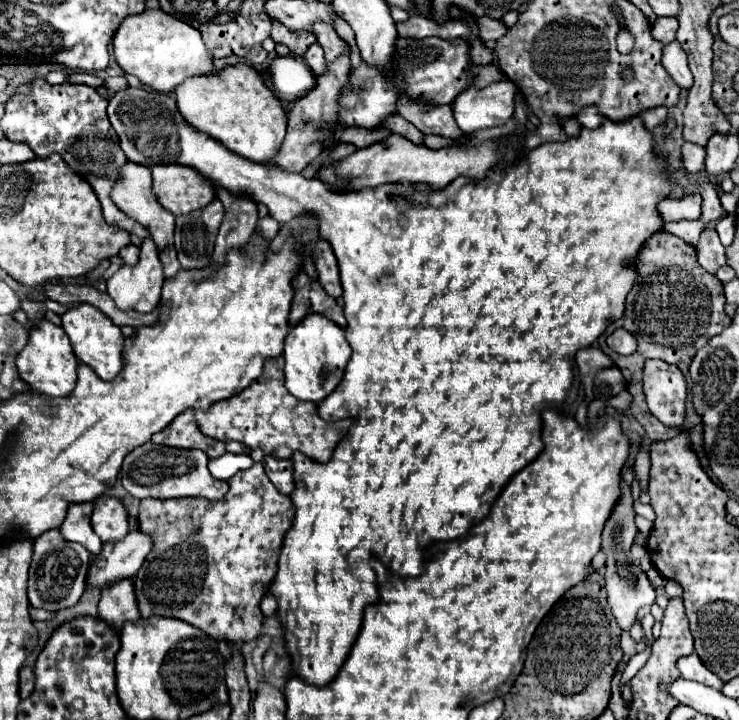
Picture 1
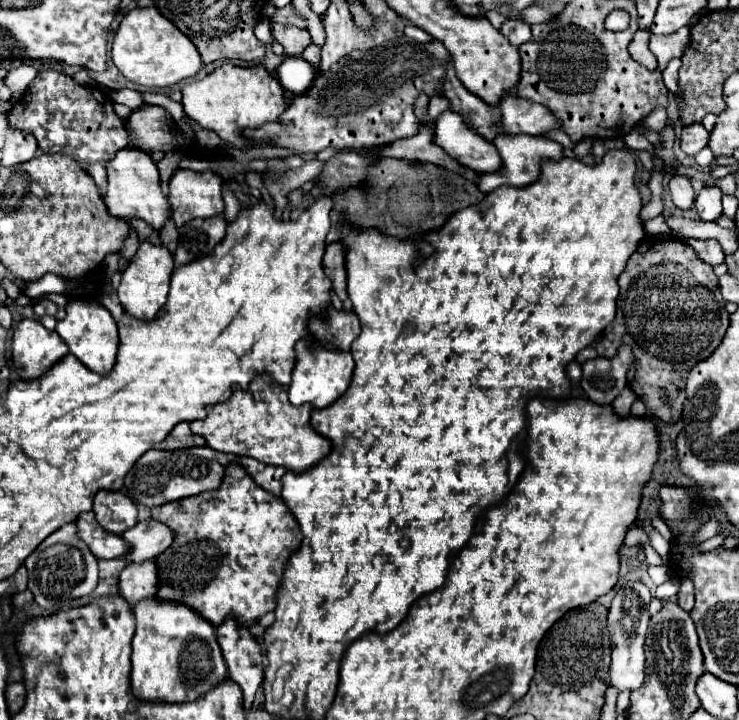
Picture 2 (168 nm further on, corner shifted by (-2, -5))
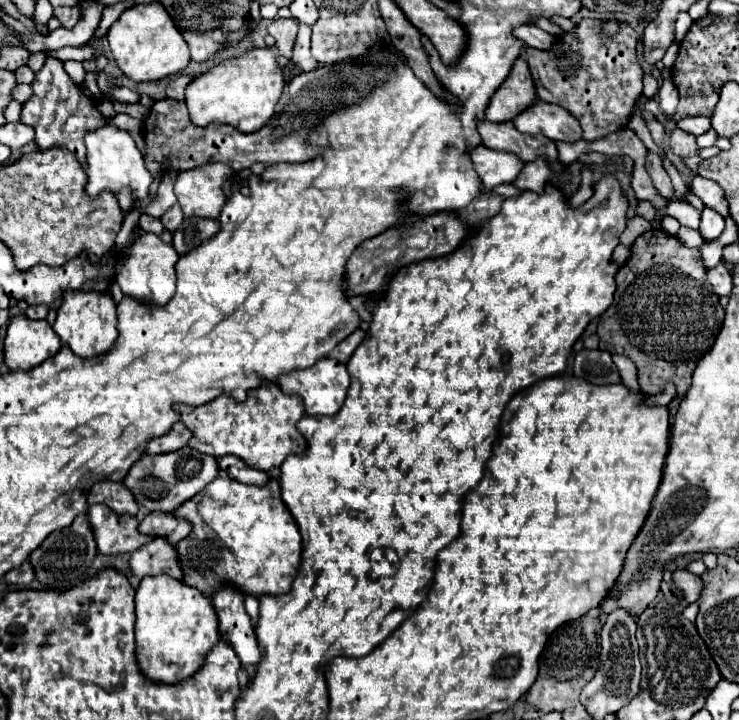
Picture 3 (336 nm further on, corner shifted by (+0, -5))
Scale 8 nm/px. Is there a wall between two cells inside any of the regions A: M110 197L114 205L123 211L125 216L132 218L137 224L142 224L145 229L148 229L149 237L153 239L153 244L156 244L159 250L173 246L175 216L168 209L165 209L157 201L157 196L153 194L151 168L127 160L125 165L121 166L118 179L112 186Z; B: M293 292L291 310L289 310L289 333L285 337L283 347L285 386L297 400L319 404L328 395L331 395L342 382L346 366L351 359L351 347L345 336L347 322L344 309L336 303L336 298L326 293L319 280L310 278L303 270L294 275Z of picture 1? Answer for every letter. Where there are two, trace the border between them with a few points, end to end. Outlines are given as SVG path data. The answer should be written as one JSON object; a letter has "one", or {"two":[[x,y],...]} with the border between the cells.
{"A":"one","B":{"two":[[289,328],[312,312],[323,314],[329,320],[344,328]]}}

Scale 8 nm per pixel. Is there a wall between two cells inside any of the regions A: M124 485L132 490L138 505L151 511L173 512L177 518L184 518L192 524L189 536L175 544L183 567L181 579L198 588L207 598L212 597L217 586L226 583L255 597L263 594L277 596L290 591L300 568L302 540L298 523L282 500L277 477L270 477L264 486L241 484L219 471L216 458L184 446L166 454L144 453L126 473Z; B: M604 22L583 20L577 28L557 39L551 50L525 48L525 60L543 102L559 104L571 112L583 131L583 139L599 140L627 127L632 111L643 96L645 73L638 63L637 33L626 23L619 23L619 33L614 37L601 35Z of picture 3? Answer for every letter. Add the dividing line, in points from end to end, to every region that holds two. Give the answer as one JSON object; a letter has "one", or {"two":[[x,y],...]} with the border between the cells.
{"A":{"two":[[219,471],[199,492],[188,498],[173,512]]},"B":"one"}

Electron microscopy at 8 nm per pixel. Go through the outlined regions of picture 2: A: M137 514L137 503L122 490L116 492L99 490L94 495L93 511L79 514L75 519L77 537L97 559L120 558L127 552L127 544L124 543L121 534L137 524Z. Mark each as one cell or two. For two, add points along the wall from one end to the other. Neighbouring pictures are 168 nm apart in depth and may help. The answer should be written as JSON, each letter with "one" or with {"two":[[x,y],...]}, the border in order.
{"A":{"two":[[93,511],[94,520],[100,526],[107,532],[113,533],[116,536],[120,535]]}}

